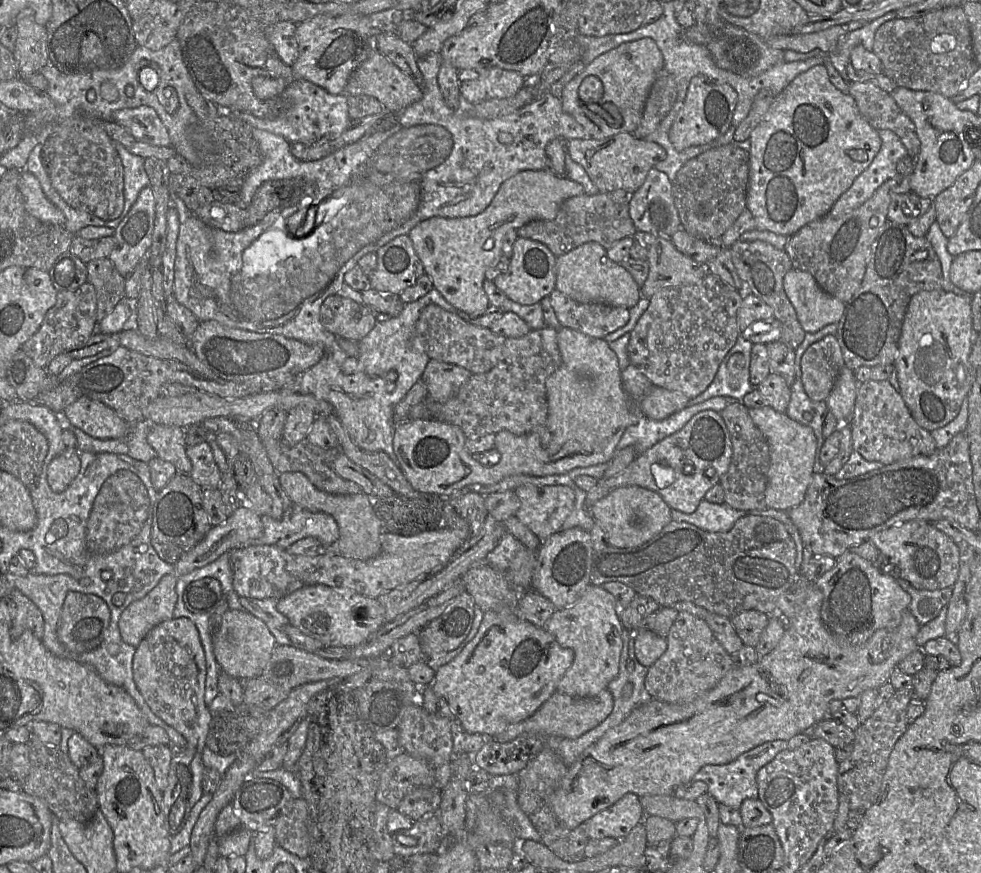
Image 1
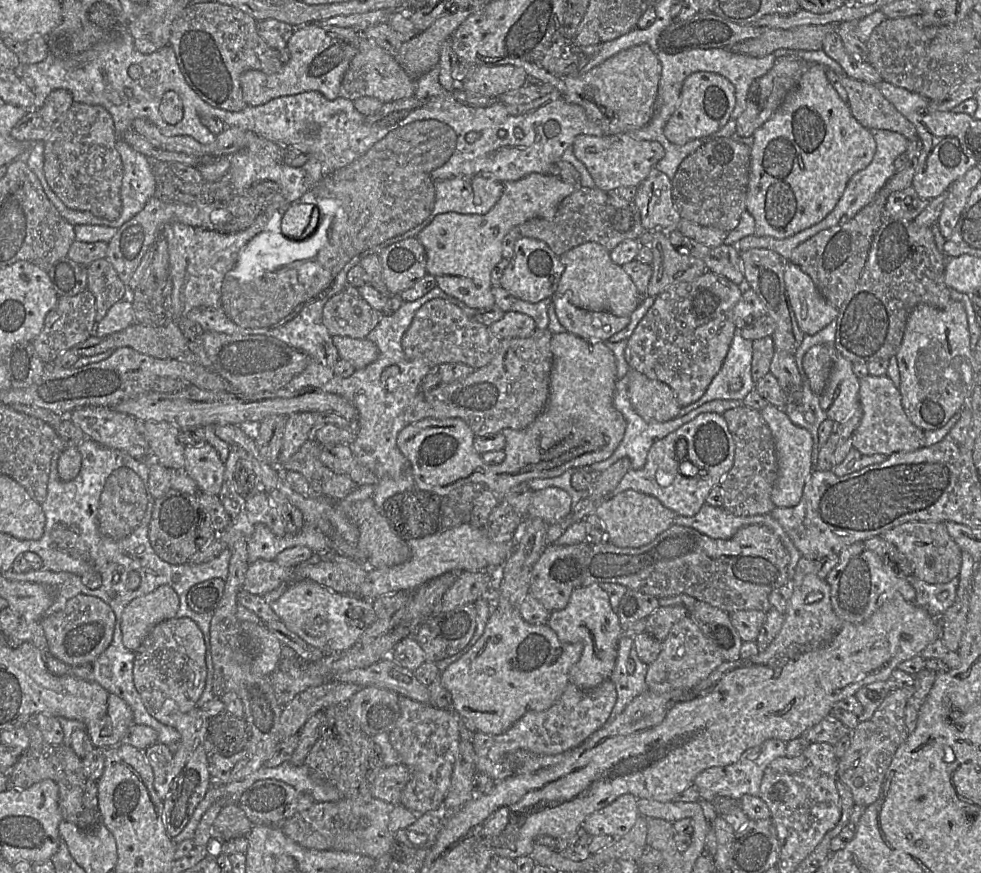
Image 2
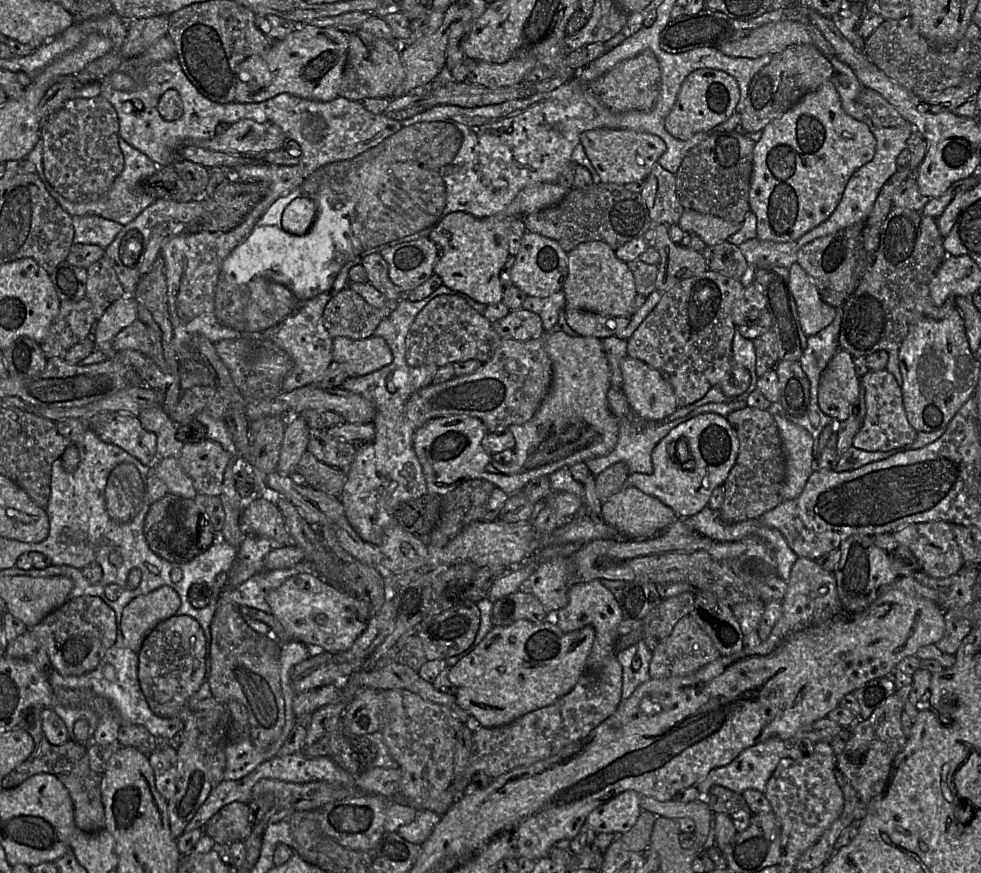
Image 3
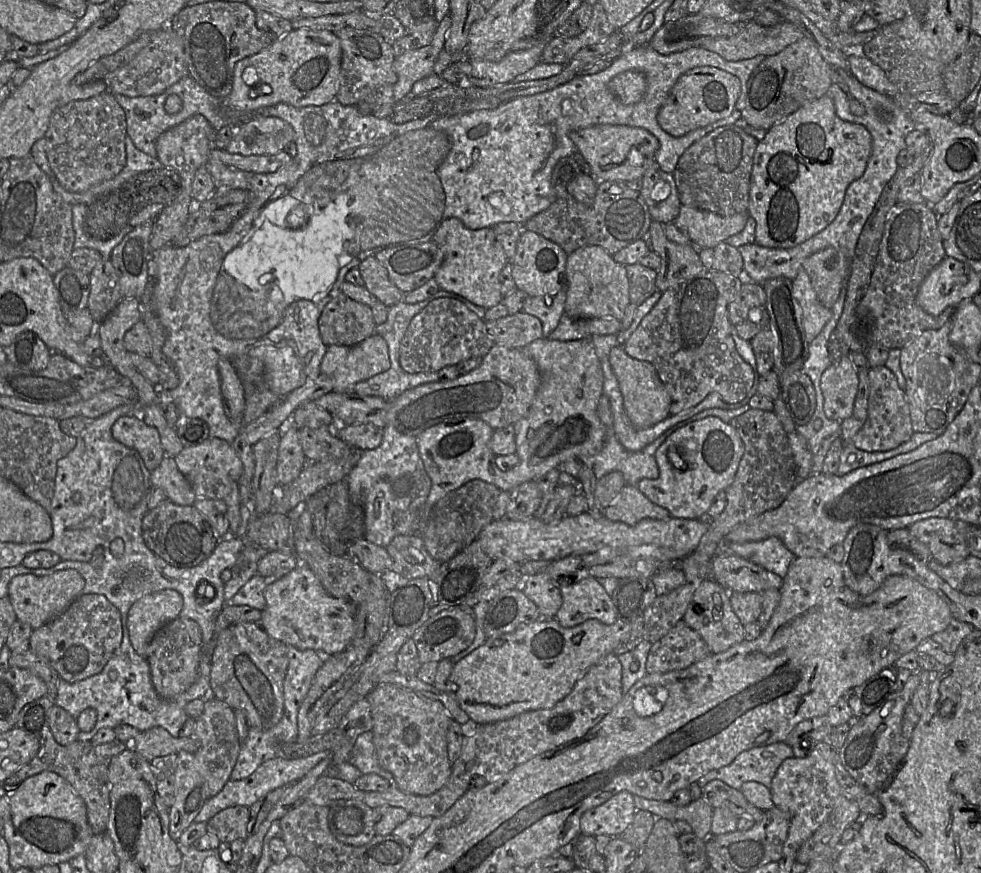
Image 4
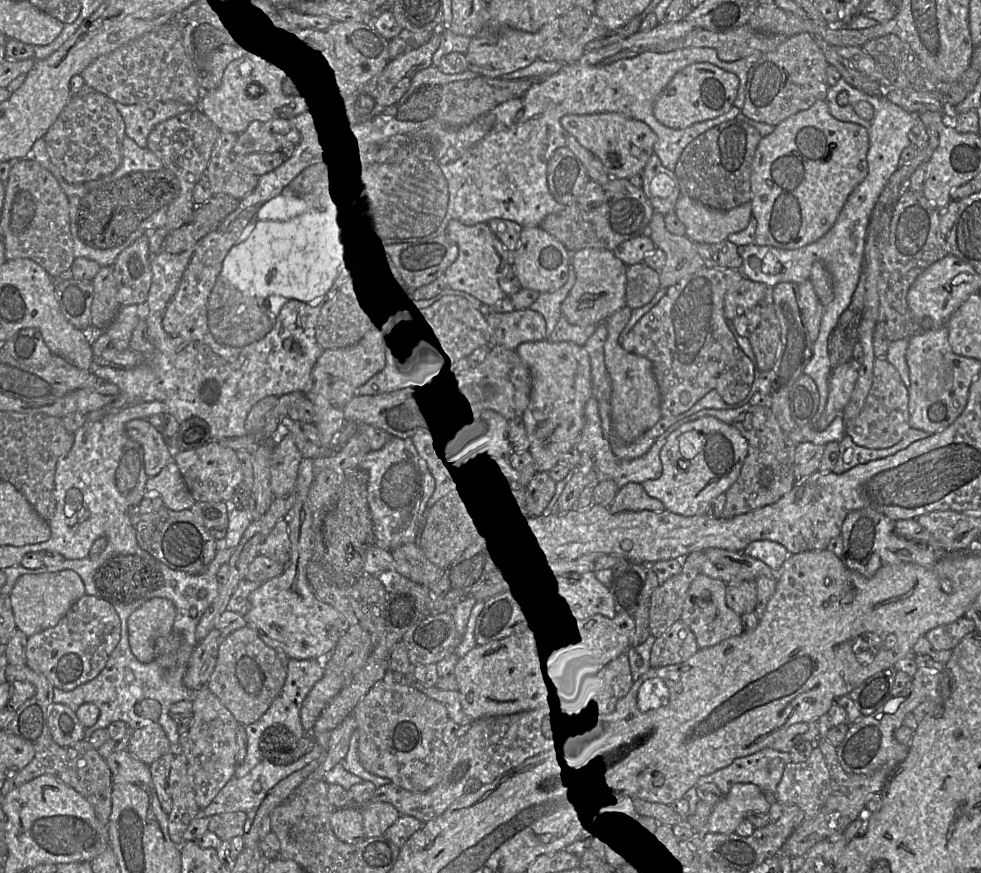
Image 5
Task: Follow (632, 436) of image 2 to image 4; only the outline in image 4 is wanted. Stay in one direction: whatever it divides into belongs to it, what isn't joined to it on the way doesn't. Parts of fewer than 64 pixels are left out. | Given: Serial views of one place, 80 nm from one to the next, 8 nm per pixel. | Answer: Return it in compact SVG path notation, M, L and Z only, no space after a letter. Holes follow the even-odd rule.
M602 394L598 405L597 405L597 414L604 425L605 429L605 441L602 449L593 456L583 456L581 459L583 464L588 466L594 473L596 479L600 479L606 474L618 471L620 472L627 485L637 486L638 482L641 479L657 479L659 477L659 468L657 466L657 462L655 460L655 453L658 447L667 439L668 436L670 436L674 431L677 429L697 420L701 420L703 418L709 417L709 416L716 416L720 418L723 422L729 423L731 419L735 416L740 416L741 414L745 413L747 410L749 410L750 406L744 405L738 409L733 410L725 410L720 408L710 408L703 410L690 418L687 418L683 421L680 421L676 423L671 428L667 429L663 434L661 434L658 438L656 438L652 443L647 445L645 448L643 448L640 451L629 451L627 450L617 439L615 432L614 432L614 426L613 426L613 414L611 411L611 406L609 399L606 395Z

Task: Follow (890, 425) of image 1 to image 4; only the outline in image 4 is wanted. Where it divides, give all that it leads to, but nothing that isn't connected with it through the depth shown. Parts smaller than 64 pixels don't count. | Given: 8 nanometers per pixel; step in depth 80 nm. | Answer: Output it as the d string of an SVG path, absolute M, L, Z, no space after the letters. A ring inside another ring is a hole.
M885 365L869 369L869 397L868 397L868 414L861 429L852 439L854 446L866 452L884 452L894 449L902 443L908 441L913 435L909 406L906 400L905 392L899 387L897 378L894 373Z

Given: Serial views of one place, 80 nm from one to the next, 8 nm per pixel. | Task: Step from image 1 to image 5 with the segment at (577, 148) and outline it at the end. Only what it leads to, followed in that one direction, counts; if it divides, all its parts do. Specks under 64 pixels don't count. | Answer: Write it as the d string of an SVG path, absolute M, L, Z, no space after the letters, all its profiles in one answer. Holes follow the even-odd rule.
M619 113L565 115L560 119L565 134L572 135L604 166L611 178L629 179L641 174L653 152L655 133L644 123Z

